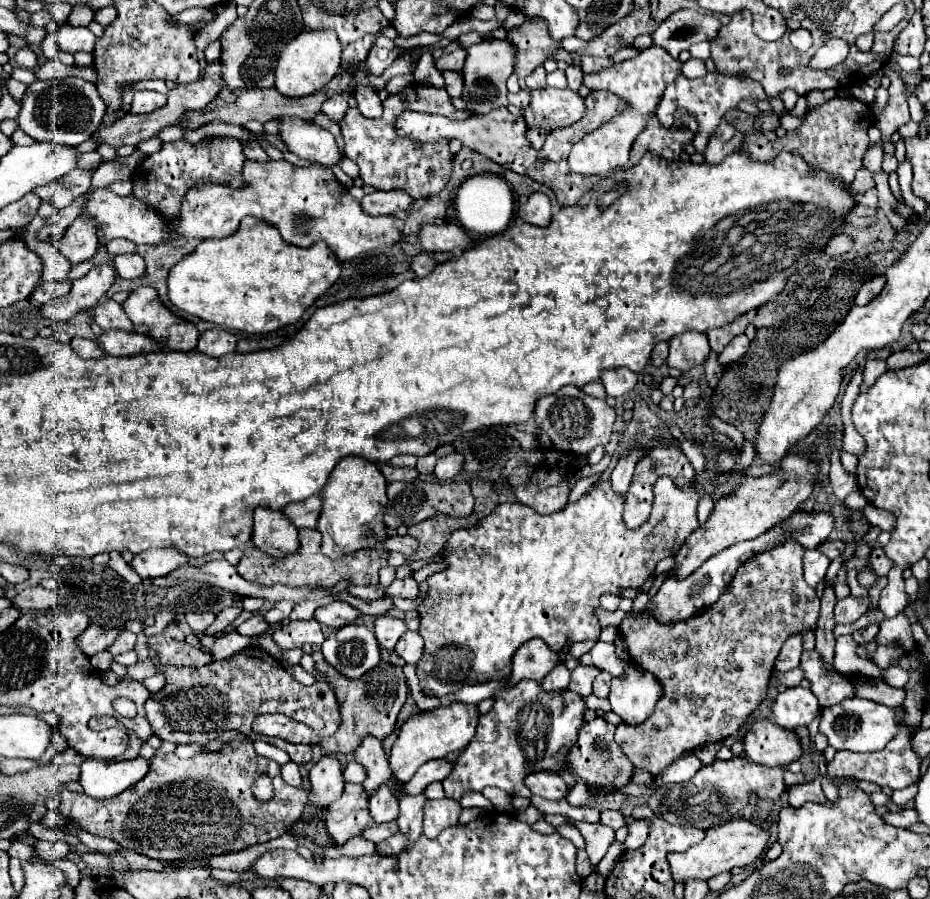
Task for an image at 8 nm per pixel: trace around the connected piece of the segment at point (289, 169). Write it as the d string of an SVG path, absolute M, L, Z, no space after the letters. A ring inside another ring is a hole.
M246 160L242 168L242 186L230 190L230 186L220 184L198 184L192 186L184 200L178 216L174 220L166 218L156 208L150 208L136 200L134 196L118 196L106 188L94 190L86 204L82 216L94 218L98 228L98 238L106 242L112 238L126 238L134 244L172 244L176 240L206 240L206 238L226 238L238 230L242 218L252 216L274 226L284 242L300 248L310 248L324 242L332 254L344 262L358 258L366 252L392 246L404 228L404 220L394 216L368 216L360 200L350 196L350 192L336 180L334 172L324 166L294 166L286 160Z

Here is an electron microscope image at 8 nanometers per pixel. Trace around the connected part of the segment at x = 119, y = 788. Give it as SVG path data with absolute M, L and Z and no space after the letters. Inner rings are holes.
M86 758L80 766L80 786L84 794L108 800L134 786L148 772L148 762L142 758L134 760L94 760Z

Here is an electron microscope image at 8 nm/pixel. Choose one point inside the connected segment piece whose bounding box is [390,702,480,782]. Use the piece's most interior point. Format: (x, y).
(438, 733)

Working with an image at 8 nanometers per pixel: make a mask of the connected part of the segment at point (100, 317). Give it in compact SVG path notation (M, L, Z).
M104 300L94 306L94 322L100 328L118 328L118 330L130 330L134 332L128 316L124 314L122 306L114 300Z

